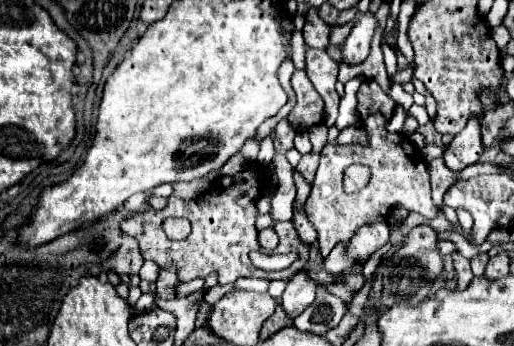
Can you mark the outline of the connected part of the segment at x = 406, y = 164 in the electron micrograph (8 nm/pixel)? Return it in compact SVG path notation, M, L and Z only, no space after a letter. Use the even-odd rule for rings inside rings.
M364 80L358 90L358 112L362 112L370 144L326 144L320 152L320 166L312 182L312 192L306 200L306 216L318 232L322 258L326 258L336 244L350 240L350 236L354 236L362 224L374 224L378 220L386 222L392 206L404 206L406 210L418 212L426 218L434 218L438 214L438 208L430 198L430 176L420 150L406 142L402 134L392 134L386 130L386 124L392 118L392 108L394 100L388 98L374 80ZM350 164L364 164L372 170L368 186L356 196L348 196L342 188L342 170Z

